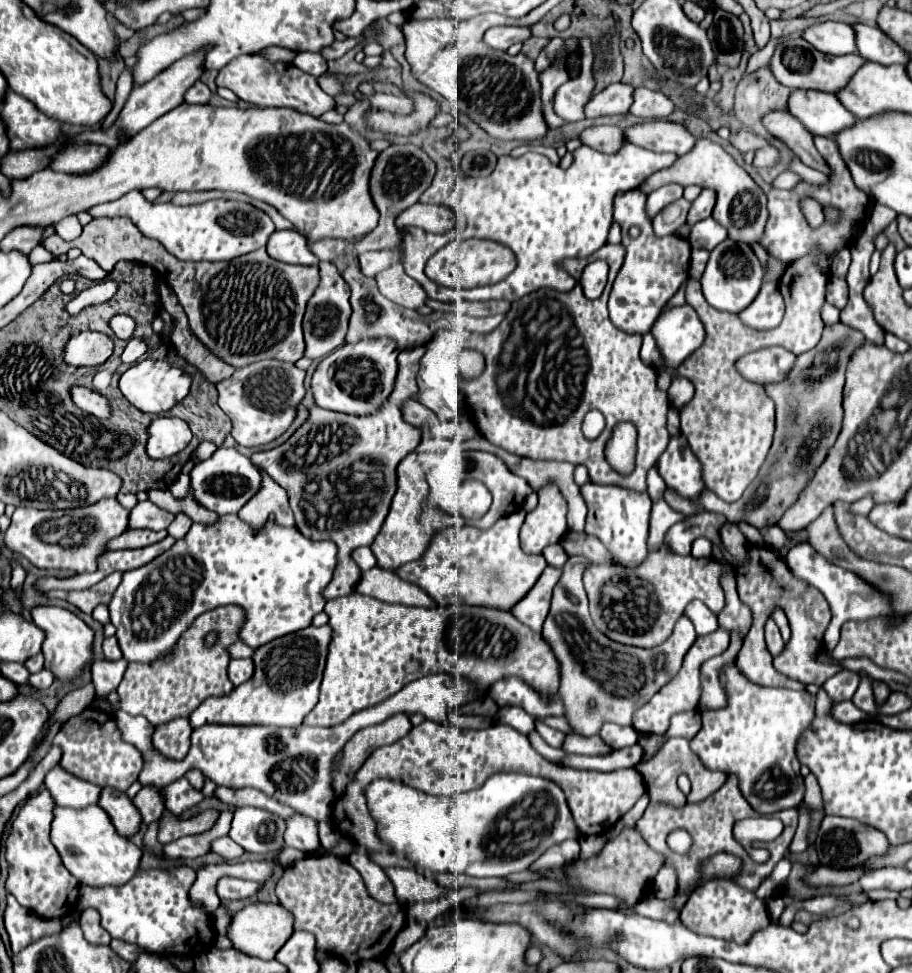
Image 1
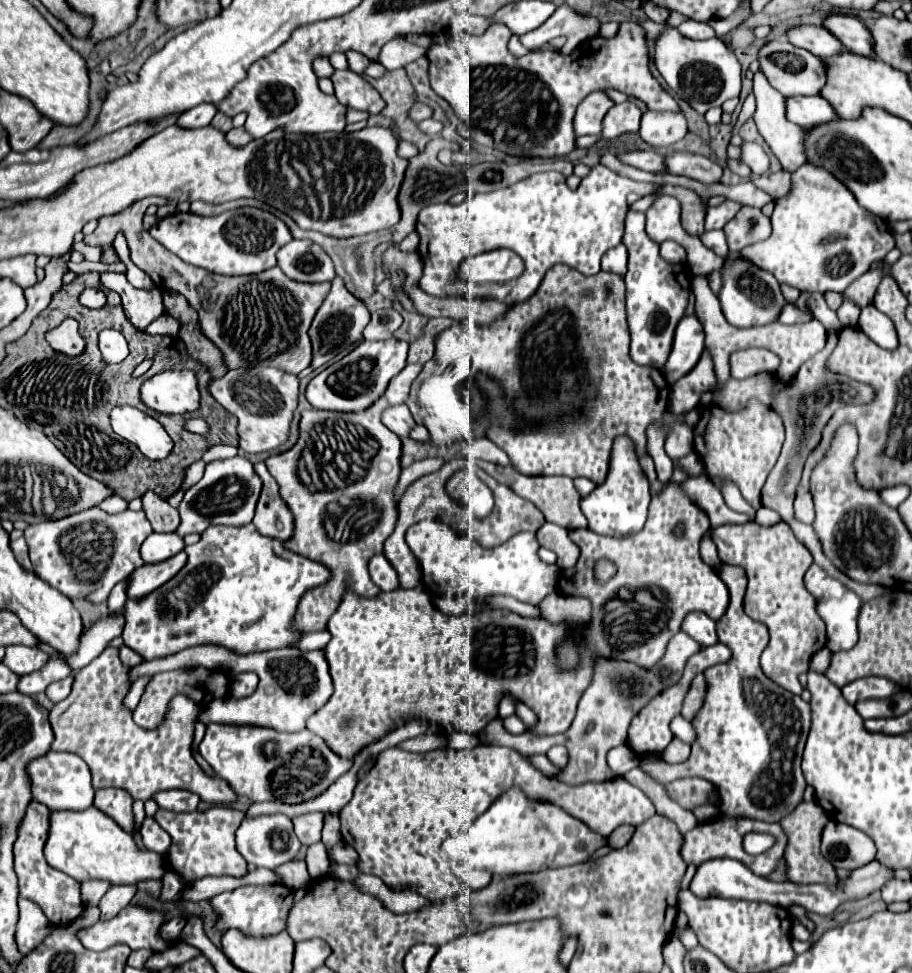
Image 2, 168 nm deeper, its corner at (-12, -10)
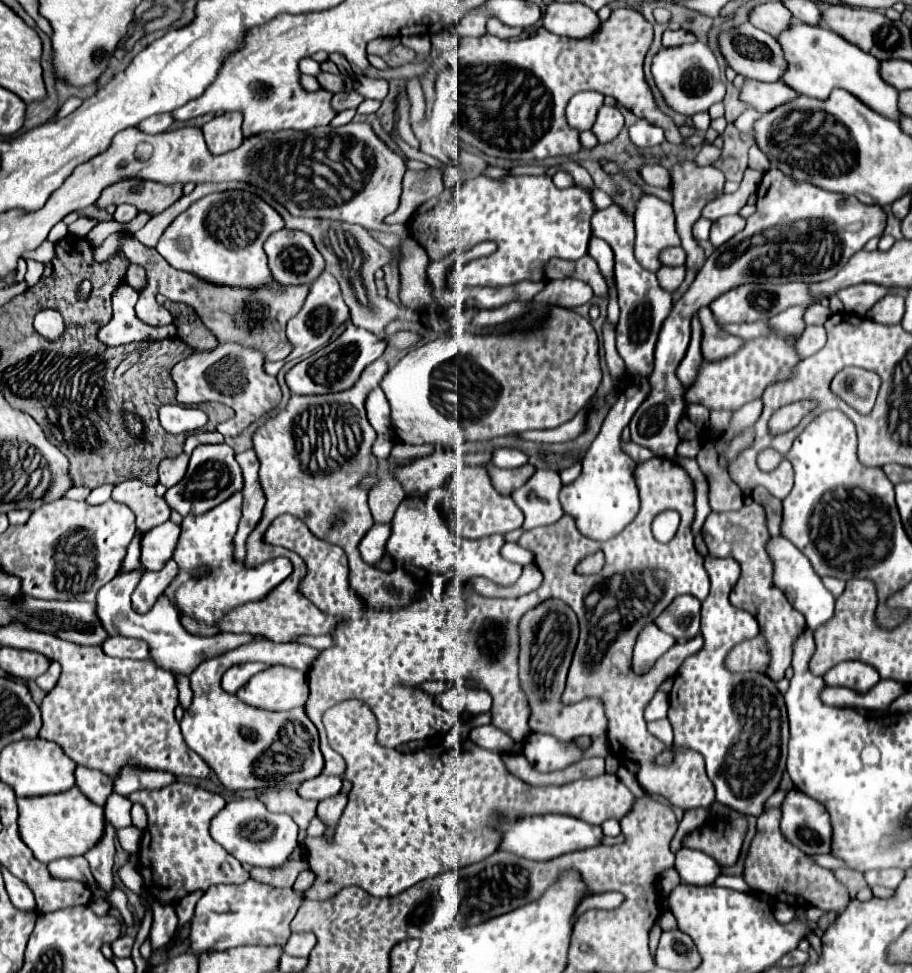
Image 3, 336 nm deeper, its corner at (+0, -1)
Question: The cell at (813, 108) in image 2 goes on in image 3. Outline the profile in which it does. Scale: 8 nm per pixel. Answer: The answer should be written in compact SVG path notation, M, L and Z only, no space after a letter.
M744 81L740 89L740 101L754 107L760 113L772 111L772 107L778 107L780 103L788 103L788 99L794 99L798 93L788 89L782 81L774 83L762 83L762 81Z

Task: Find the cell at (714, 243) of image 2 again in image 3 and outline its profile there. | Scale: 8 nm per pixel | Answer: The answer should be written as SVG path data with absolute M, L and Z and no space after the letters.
M700 217L696 223L694 223L694 229L692 229L692 235L694 235L694 239L708 239L708 233L710 233L710 225L712 225L712 221L708 221L708 219L704 219L704 217Z

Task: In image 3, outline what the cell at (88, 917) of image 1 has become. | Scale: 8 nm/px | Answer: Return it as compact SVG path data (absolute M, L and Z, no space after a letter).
M106 821L106 827L104 827L104 835L102 839L90 849L86 851L86 859L90 863L90 871L96 879L96 883L104 889L104 891L110 891L112 889L112 859L114 859L114 837L116 837L116 829Z

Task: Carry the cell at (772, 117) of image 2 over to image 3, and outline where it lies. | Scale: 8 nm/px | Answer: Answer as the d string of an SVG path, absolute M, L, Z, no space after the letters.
M748 107L736 121L734 121L734 127L738 131L752 131L752 123L760 117L758 111L752 111L752 107Z

